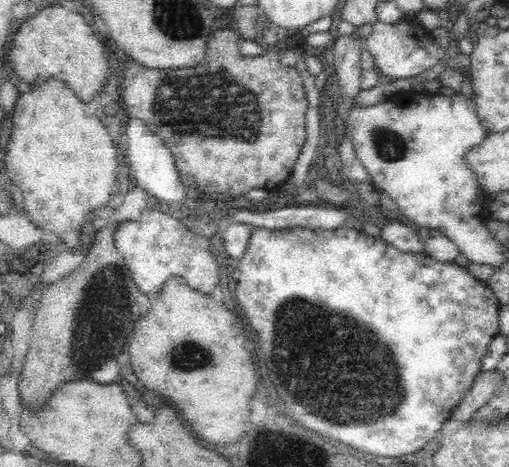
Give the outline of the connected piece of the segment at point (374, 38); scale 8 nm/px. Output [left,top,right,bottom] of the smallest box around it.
[363,17,446,81]

